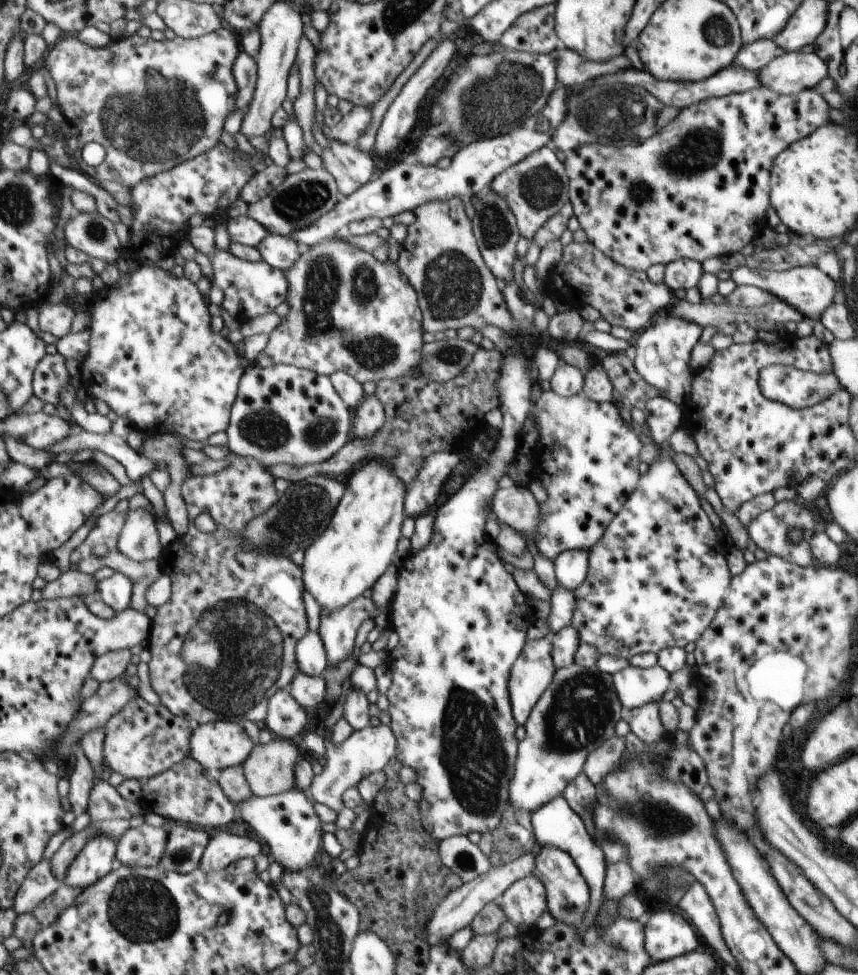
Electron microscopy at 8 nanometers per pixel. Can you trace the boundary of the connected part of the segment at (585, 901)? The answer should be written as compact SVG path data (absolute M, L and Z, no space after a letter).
M540 847L536 868L532 875L538 875L548 890L548 911L552 917L570 926L579 927L590 904L591 888L572 856L558 848Z

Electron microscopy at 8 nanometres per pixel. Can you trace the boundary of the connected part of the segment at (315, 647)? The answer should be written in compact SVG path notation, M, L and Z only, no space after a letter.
M310 632L300 640L297 658L301 671L311 676L324 677L326 670L331 666L328 662L328 650L324 638L319 632Z

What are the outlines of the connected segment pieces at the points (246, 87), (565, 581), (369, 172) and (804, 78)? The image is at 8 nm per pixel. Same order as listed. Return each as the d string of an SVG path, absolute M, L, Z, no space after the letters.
M248 52L240 54L236 62L235 74L239 83L239 105L240 110L248 111L258 89L259 64L258 59L252 58Z
M568 550L556 558L555 578L559 586L574 592L586 581L590 573L590 555L586 550Z
M327 135L328 147L322 154L323 166L336 176L342 195L354 194L360 186L374 180L378 174L374 162L369 155L359 148L334 140Z
M788 51L756 70L762 88L776 94L796 95L805 89L814 89L828 77L828 68L812 52Z

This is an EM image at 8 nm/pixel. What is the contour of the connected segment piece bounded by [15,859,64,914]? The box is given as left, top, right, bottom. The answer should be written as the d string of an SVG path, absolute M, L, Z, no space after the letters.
M45 859L28 874L28 879L19 892L15 910L18 914L33 912L38 904L48 900L48 896L58 892L63 884L52 870L52 859Z

